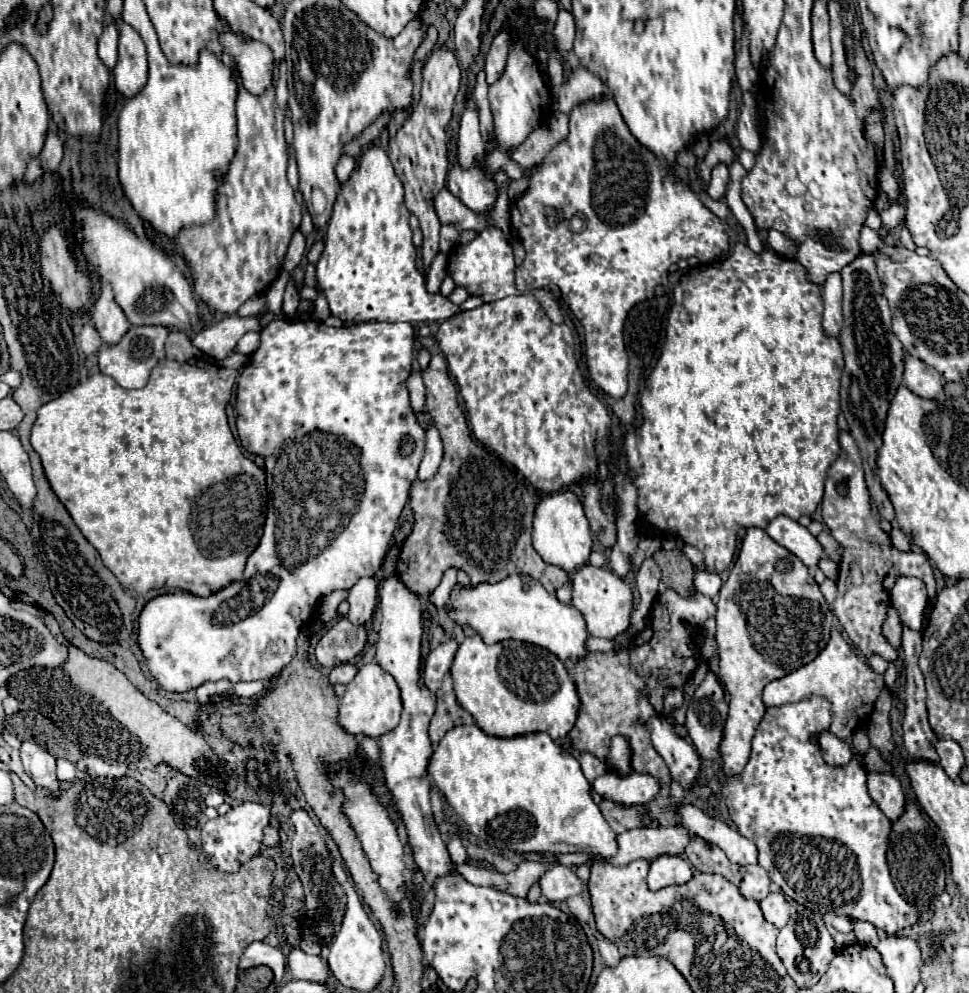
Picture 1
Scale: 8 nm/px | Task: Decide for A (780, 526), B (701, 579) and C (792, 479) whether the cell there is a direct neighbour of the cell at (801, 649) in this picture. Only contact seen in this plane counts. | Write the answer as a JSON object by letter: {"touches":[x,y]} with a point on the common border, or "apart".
{"A":{"touches":[788,550]},"B":{"touches":[718,592]},"C":{"touches":[736,553]}}

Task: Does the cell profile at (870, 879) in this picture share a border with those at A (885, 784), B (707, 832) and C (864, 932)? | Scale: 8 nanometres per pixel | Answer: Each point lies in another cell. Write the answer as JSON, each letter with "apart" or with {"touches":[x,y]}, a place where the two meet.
{"A":{"touches":[873,799]},"B":{"touches":[748,839]},"C":{"touches":[869,922]}}

